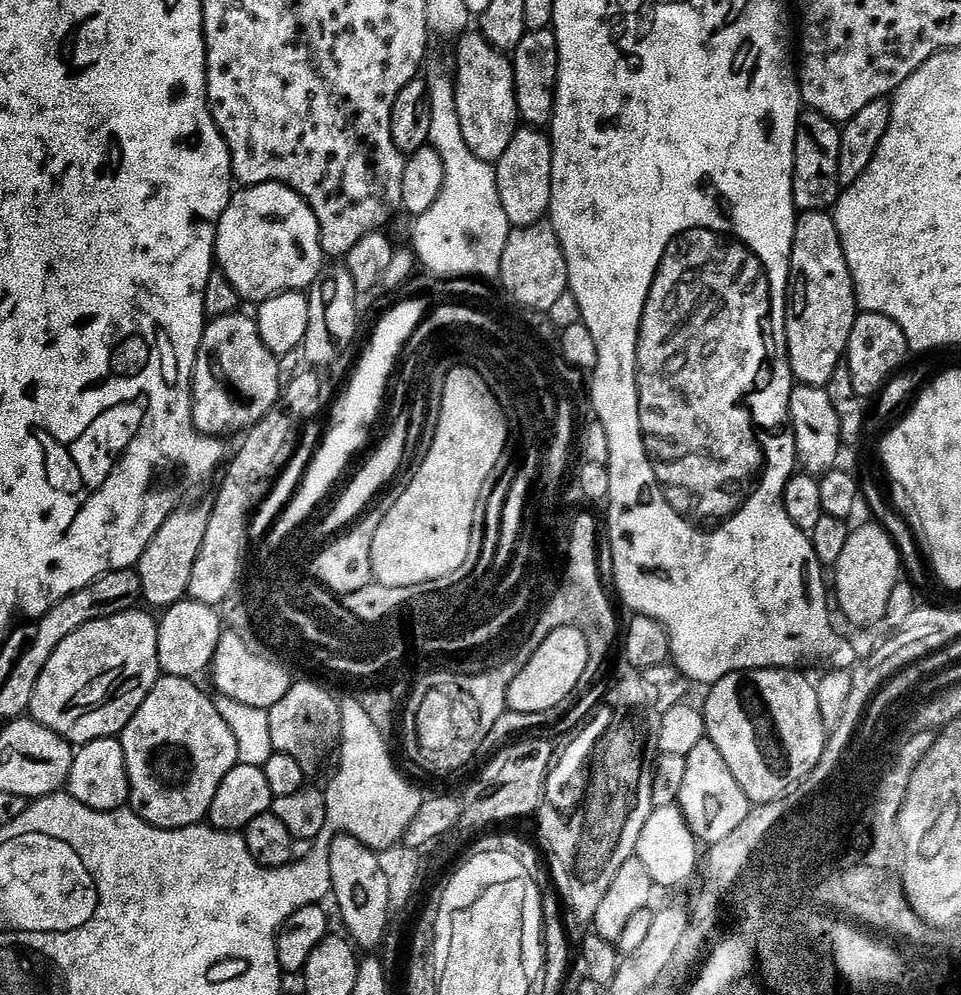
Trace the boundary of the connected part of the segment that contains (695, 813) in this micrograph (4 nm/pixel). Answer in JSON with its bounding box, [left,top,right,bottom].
[678,738,750,846]

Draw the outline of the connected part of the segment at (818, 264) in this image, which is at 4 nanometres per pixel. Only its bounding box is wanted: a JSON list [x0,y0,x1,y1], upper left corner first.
[782,211,858,388]

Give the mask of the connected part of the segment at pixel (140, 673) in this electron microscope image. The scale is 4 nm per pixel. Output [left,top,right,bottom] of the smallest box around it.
[30,610,162,746]

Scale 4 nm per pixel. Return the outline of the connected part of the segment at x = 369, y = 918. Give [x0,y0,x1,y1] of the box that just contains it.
[326,834,392,949]

